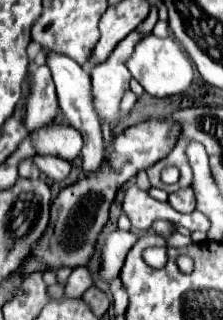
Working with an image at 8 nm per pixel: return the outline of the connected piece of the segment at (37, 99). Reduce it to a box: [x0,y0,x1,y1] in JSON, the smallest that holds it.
[25,66,59,132]

